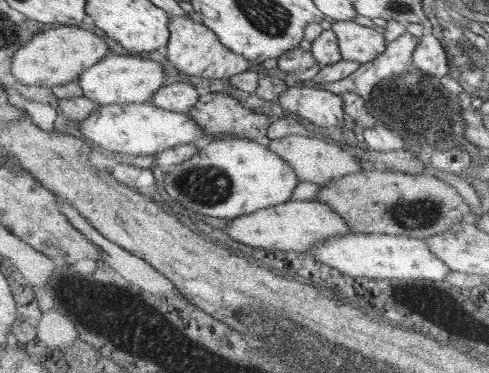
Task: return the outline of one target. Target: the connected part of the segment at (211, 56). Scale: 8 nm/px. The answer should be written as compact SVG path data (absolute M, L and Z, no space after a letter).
M190 16L188 18L170 17L167 57L182 77L199 84L204 84L211 78L229 78L249 69L249 61L244 56L225 47L215 32Z

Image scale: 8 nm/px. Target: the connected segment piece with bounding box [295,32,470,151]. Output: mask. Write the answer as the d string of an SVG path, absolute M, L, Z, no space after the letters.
M406 32L391 40L378 58L361 64L352 75L342 80L335 83L297 81L295 85L322 87L338 95L344 91L359 94L364 99L366 108L378 121L402 137L412 137L412 140L420 142L421 145L431 146L438 151L452 147L470 147L464 135L465 122L460 114L460 102L464 97L460 84L448 82L448 86L444 86L440 78L415 68L413 52L418 43L417 36Z

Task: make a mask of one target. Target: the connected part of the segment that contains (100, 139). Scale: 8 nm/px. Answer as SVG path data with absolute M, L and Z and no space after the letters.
M152 102L142 103L124 103L124 104L104 104L99 105L88 118L78 122L79 129L83 136L89 139L89 143L96 143L106 150L112 152L122 152L124 154L138 154L138 155L153 155L159 152L170 150L179 144L194 144L201 146L211 140L220 140L221 137L216 139L207 139L207 132L196 124L196 121L187 113L170 112L163 108L158 108Z

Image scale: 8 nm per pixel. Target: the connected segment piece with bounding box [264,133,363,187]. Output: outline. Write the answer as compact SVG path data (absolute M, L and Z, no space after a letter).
M311 133L310 136L290 134L280 140L264 142L272 152L281 156L294 169L300 181L314 182L319 187L329 184L333 178L342 178L347 174L356 174L363 170L360 161L351 151L342 149L338 143L327 142L317 134Z

